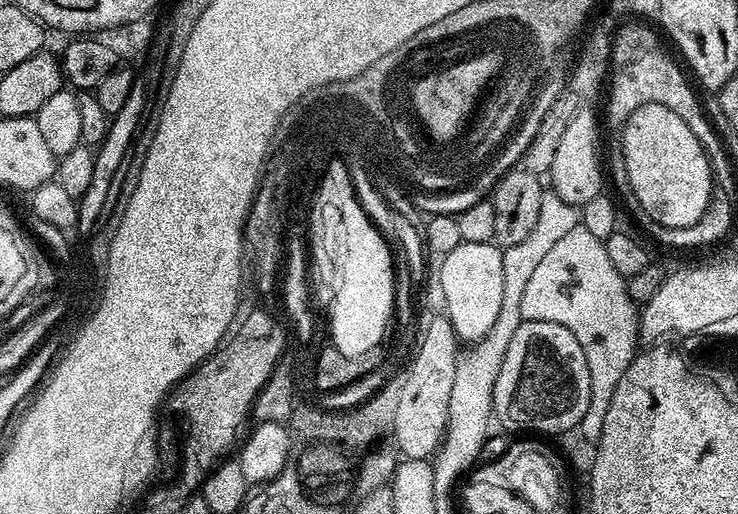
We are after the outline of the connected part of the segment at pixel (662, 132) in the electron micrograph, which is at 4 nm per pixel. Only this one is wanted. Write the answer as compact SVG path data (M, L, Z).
M661 104L638 106L623 121L624 172L640 208L662 228L694 226L711 201L712 167L704 147L694 138L694 130Z

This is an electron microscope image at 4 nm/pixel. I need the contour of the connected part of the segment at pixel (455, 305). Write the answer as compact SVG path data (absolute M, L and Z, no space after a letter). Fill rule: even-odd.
M464 241L441 257L439 274L445 298L444 310L459 341L469 344L481 340L498 318L505 289L503 257L503 249L494 242Z

